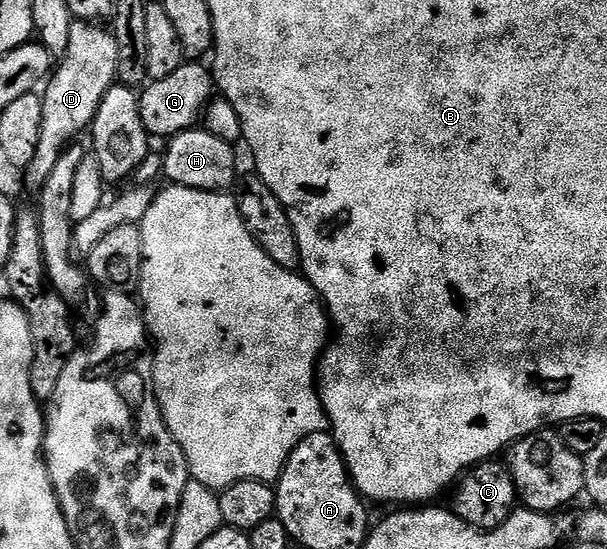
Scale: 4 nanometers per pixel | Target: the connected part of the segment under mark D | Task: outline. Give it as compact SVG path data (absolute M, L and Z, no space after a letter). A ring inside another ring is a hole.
M73 20L70 43L42 89L42 135L38 139L38 152L22 173L25 183L33 191L43 188L65 149L79 138L76 136L91 130L92 120L98 115L98 107L102 107L106 91L117 84L117 71L118 43L111 28L94 21Z

